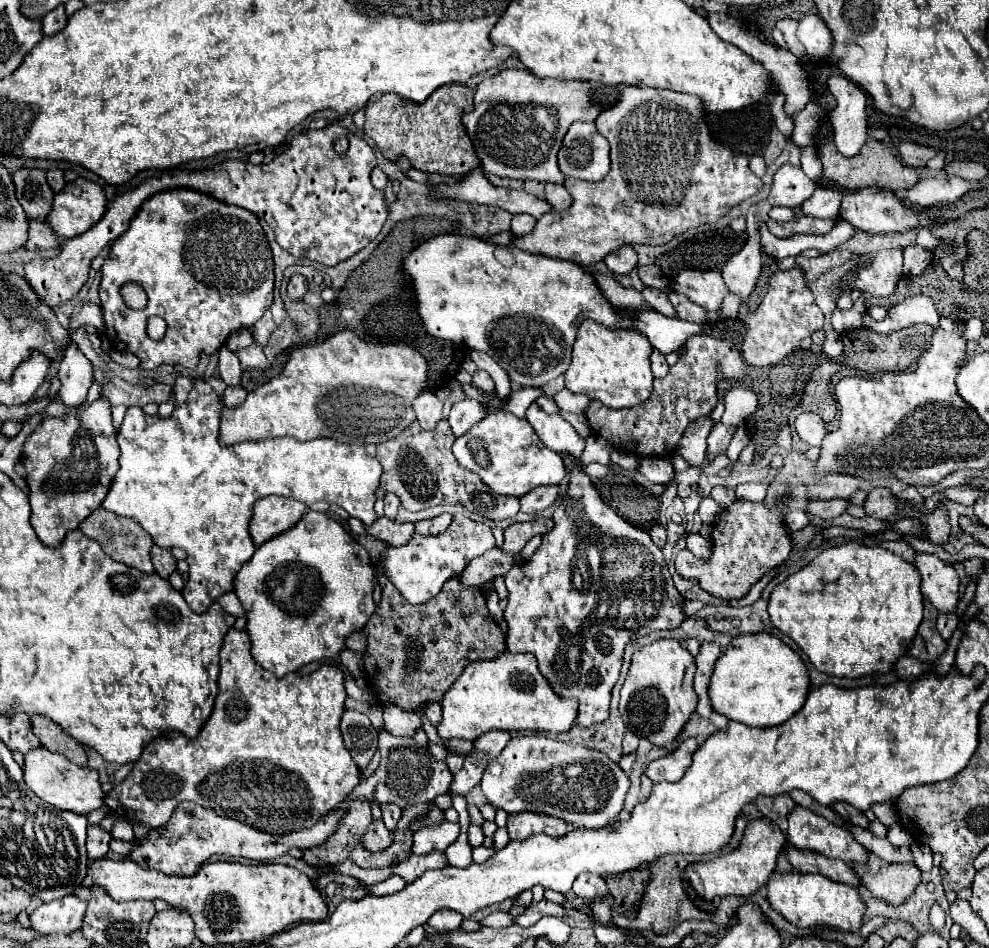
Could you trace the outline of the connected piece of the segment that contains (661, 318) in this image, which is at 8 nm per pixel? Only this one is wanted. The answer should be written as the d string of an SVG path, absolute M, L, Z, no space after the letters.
M632 310L632 312L636 314L632 326L642 334L646 334L652 348L660 350L662 354L678 350L688 338L704 332L704 324L692 324L678 318L668 318L654 310L652 312Z

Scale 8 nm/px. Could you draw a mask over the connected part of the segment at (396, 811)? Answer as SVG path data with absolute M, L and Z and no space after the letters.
M382 804L380 808L382 808L382 820L384 820L386 828L388 828L390 832L394 832L396 826L398 826L398 820L400 820L400 816L402 816L402 808L396 806L396 804Z

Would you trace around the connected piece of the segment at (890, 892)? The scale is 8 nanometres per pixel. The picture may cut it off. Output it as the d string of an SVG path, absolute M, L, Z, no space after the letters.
M870 854L866 864L854 864L862 886L888 904L902 904L920 884L920 870L914 864L888 864Z

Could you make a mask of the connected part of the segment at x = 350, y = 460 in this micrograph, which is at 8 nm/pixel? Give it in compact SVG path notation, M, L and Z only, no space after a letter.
M204 380L196 382L186 404L176 406L170 418L146 416L142 408L132 406L126 410L124 422L118 432L120 444L120 470L112 480L108 494L102 502L104 510L138 522L162 548L178 546L188 554L189 571L184 600L188 606L202 614L222 594L234 590L234 578L240 568L252 558L254 544L248 534L248 520L252 504L258 498L276 494L304 504L328 502L338 504L350 516L370 526L378 516L374 512L374 492L380 484L382 466L370 458L360 444L344 444L332 438L316 438L312 442L298 442L294 438L276 438L260 442L240 442L222 446L218 442L218 428L222 418L222 400Z

